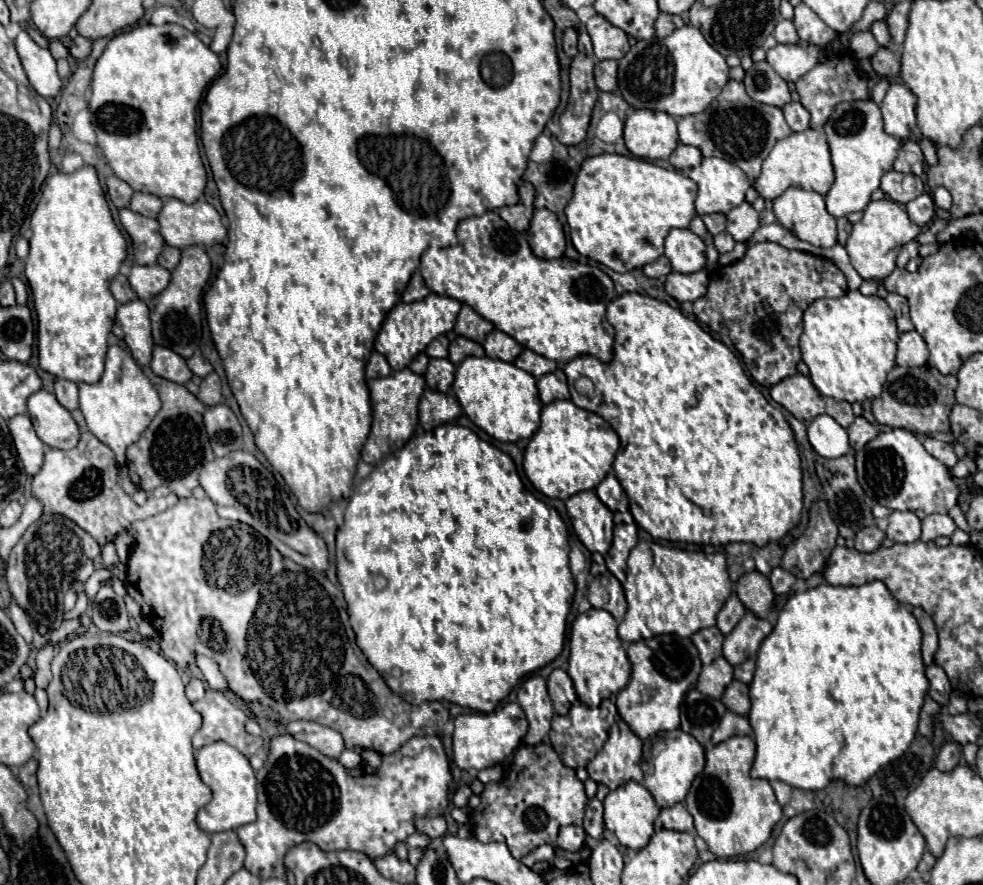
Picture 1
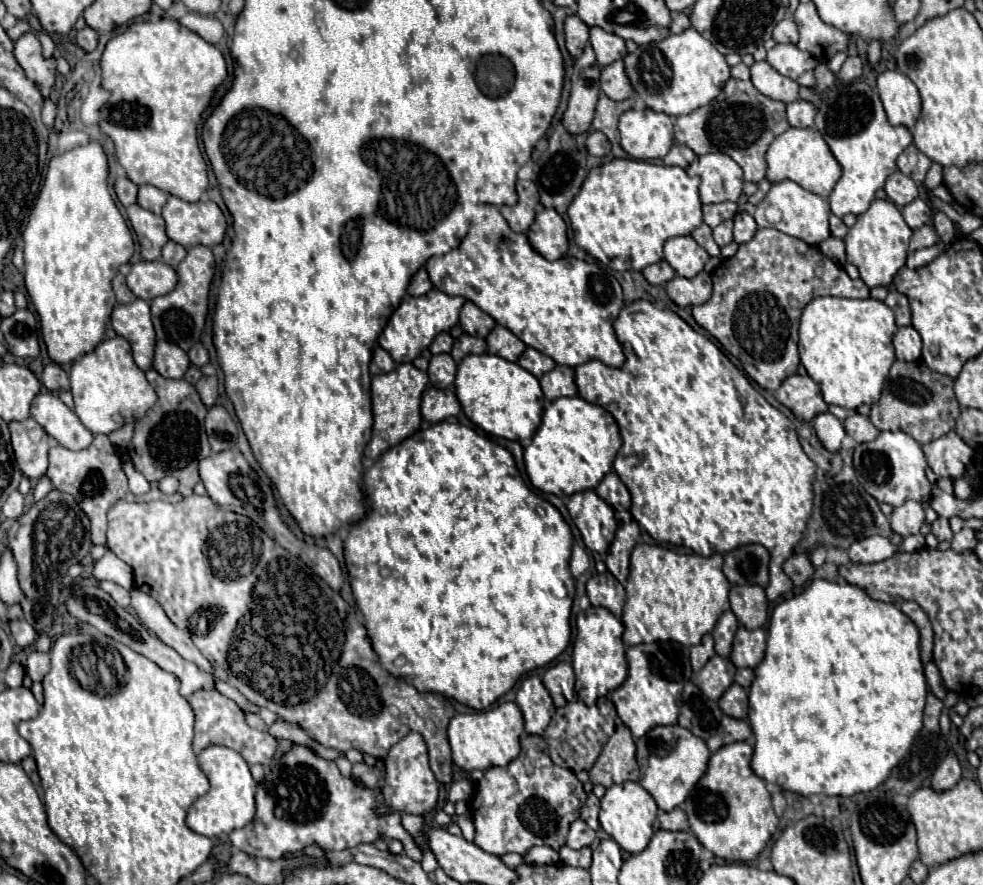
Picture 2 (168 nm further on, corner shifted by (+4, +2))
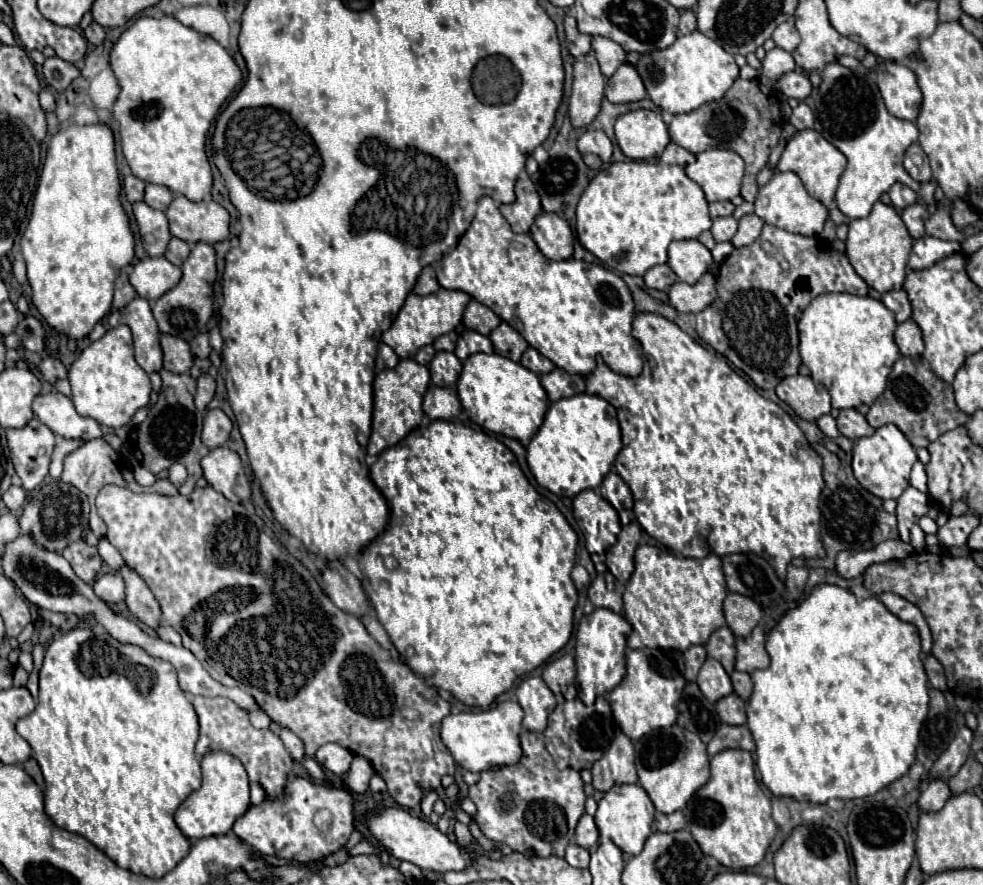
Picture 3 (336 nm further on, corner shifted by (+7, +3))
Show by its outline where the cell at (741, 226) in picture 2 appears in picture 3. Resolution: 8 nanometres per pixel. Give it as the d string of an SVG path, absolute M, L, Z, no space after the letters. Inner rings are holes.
M747 214L739 220L739 230L737 234L733 236L731 244L735 248L743 248L743 246L749 246L757 240L757 236L761 234L761 228L763 228L763 220L755 214Z

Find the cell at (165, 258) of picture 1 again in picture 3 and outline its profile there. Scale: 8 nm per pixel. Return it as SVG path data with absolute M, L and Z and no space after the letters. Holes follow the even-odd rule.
M171 238L167 250L165 250L165 258L177 266L181 266L185 262L185 258L189 256L191 252L191 246L179 238Z

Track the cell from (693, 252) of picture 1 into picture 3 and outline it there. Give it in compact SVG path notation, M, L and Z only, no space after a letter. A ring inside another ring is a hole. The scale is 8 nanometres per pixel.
M679 240L669 246L667 264L681 282L695 284L713 264L713 256L699 240Z

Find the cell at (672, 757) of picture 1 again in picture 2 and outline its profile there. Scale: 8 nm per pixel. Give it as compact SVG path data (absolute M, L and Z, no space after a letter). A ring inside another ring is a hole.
M680 725L654 727L644 737L636 739L636 759L640 765L640 785L654 797L662 811L672 811L682 805L696 781L706 773L710 749L704 739L688 733Z

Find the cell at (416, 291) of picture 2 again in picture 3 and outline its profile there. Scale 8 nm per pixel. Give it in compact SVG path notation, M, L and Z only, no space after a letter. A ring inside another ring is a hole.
M427 266L427 268L423 268L423 272L421 272L421 276L419 276L419 280L417 280L413 292L425 296L425 294L433 294L433 292L437 292L439 288L441 288L441 286L439 286L439 282L437 282L435 268L433 268L433 266Z

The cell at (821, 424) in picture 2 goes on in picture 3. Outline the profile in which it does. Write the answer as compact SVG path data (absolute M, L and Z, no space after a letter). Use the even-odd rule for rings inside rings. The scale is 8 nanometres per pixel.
M825 414L817 420L817 426L821 428L821 432L825 432L829 438L837 438L839 436L839 430L837 430L837 424L835 424L835 418L831 414Z

